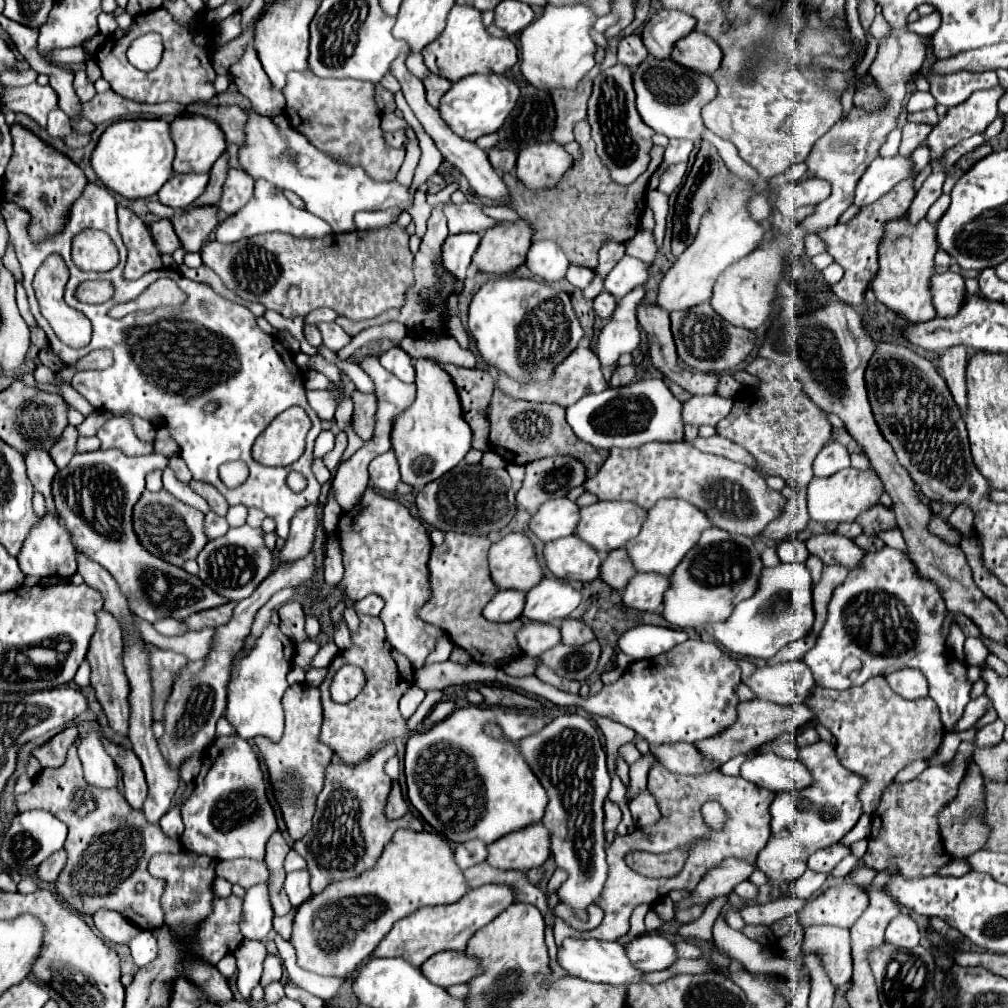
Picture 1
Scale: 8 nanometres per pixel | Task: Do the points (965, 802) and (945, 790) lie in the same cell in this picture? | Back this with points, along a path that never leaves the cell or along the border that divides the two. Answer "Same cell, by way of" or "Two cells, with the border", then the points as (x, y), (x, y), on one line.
Two cells, with the border (938, 818), (943, 808), (946, 808), (947, 804), (950, 804), (957, 797), (959, 786), (968, 772)

